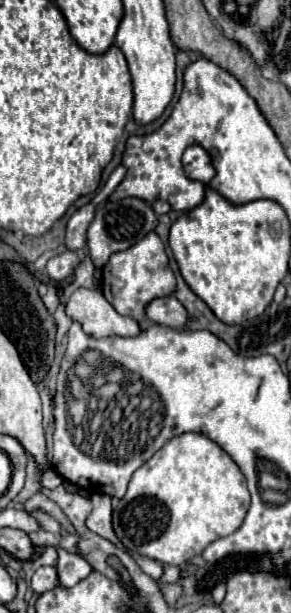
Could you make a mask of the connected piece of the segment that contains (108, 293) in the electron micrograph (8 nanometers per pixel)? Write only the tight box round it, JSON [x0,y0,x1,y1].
[102,231,176,321]

